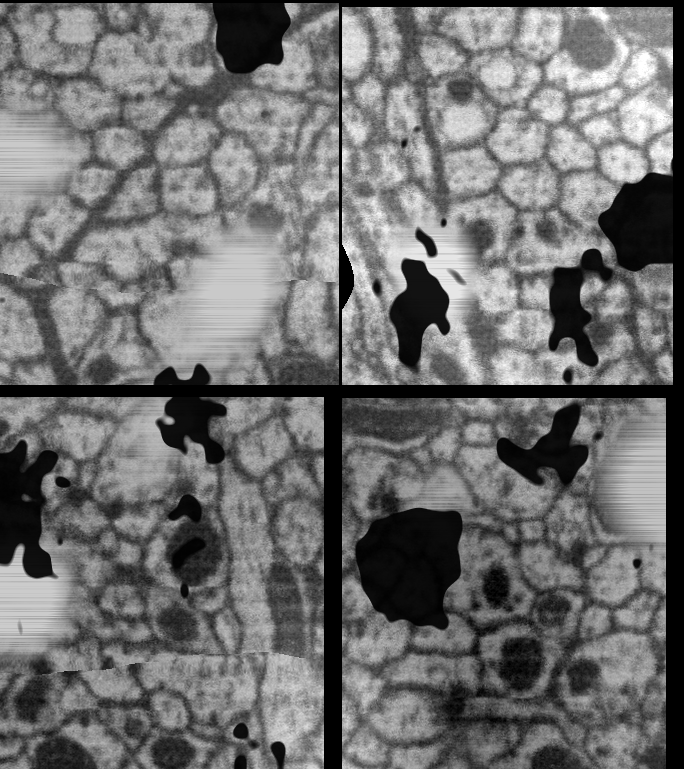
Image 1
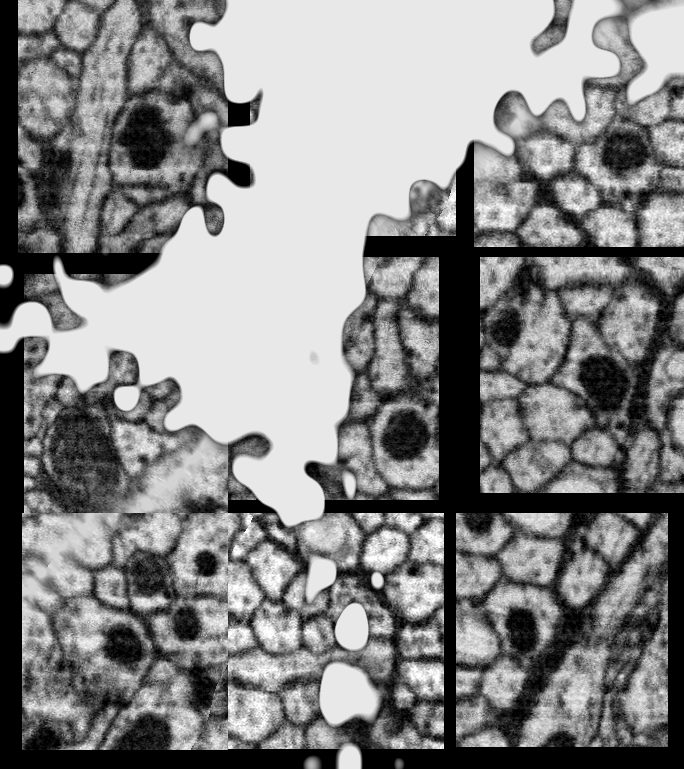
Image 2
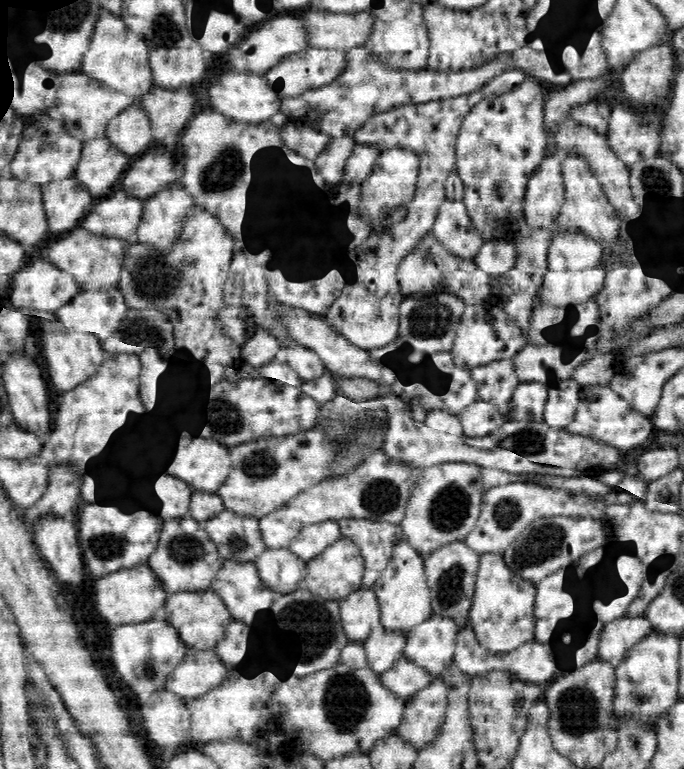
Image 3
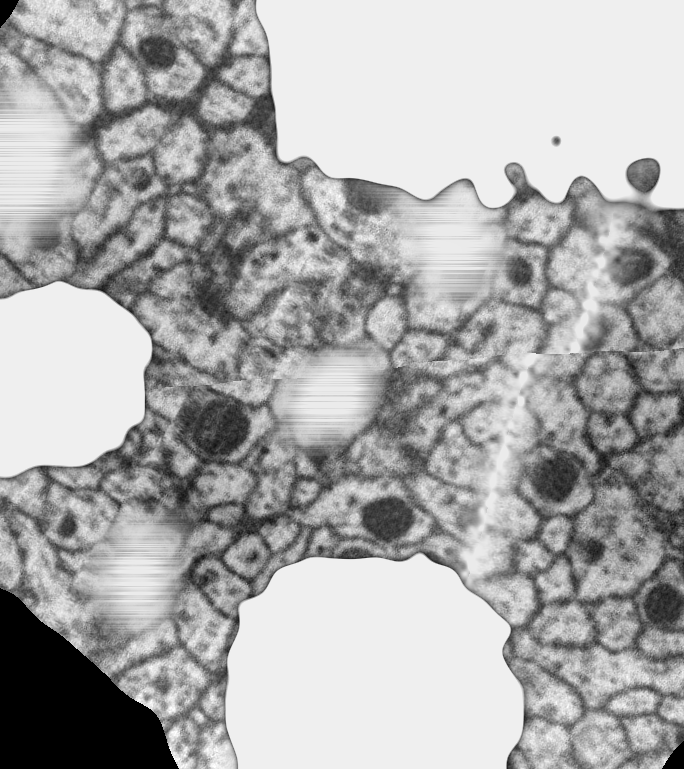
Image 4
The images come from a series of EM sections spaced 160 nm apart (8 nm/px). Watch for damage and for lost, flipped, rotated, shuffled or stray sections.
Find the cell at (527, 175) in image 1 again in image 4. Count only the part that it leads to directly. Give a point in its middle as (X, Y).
(604, 384)

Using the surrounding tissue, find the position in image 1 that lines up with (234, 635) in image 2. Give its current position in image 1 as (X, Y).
(419, 648)

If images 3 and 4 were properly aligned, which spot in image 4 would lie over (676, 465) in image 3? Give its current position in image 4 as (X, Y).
(210, 718)

